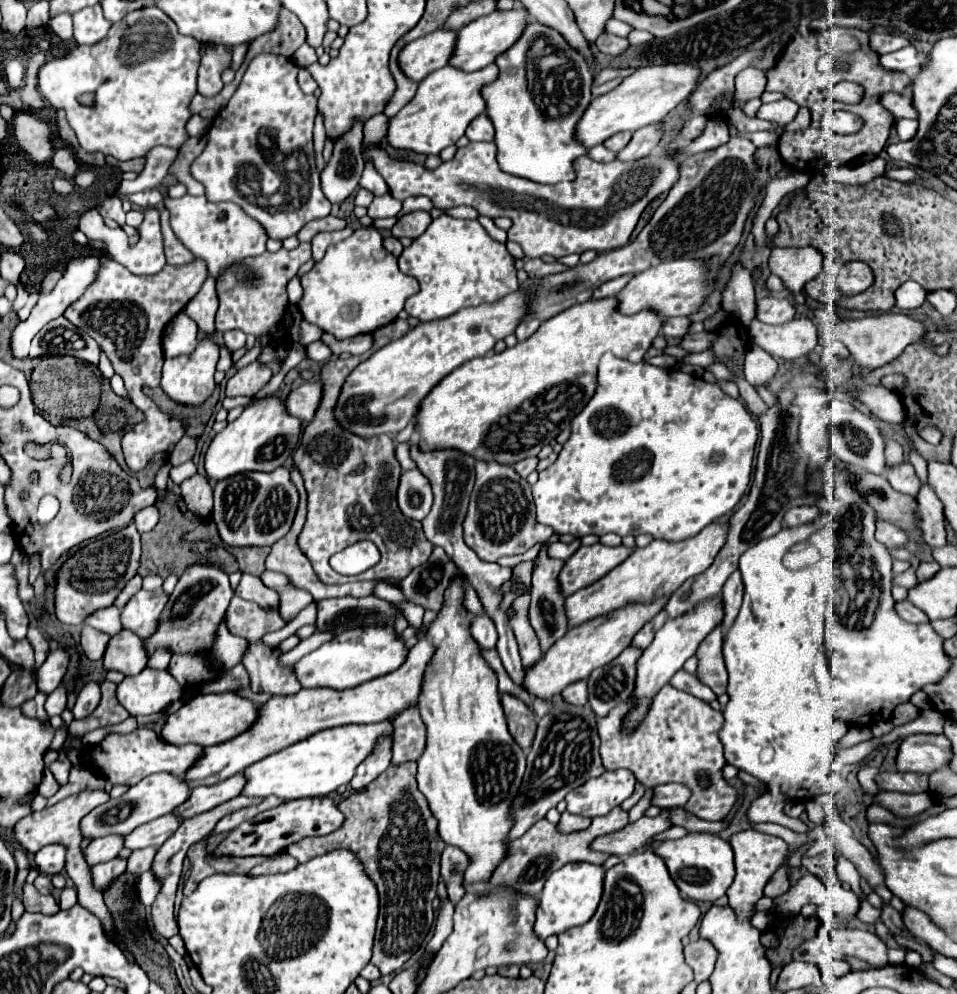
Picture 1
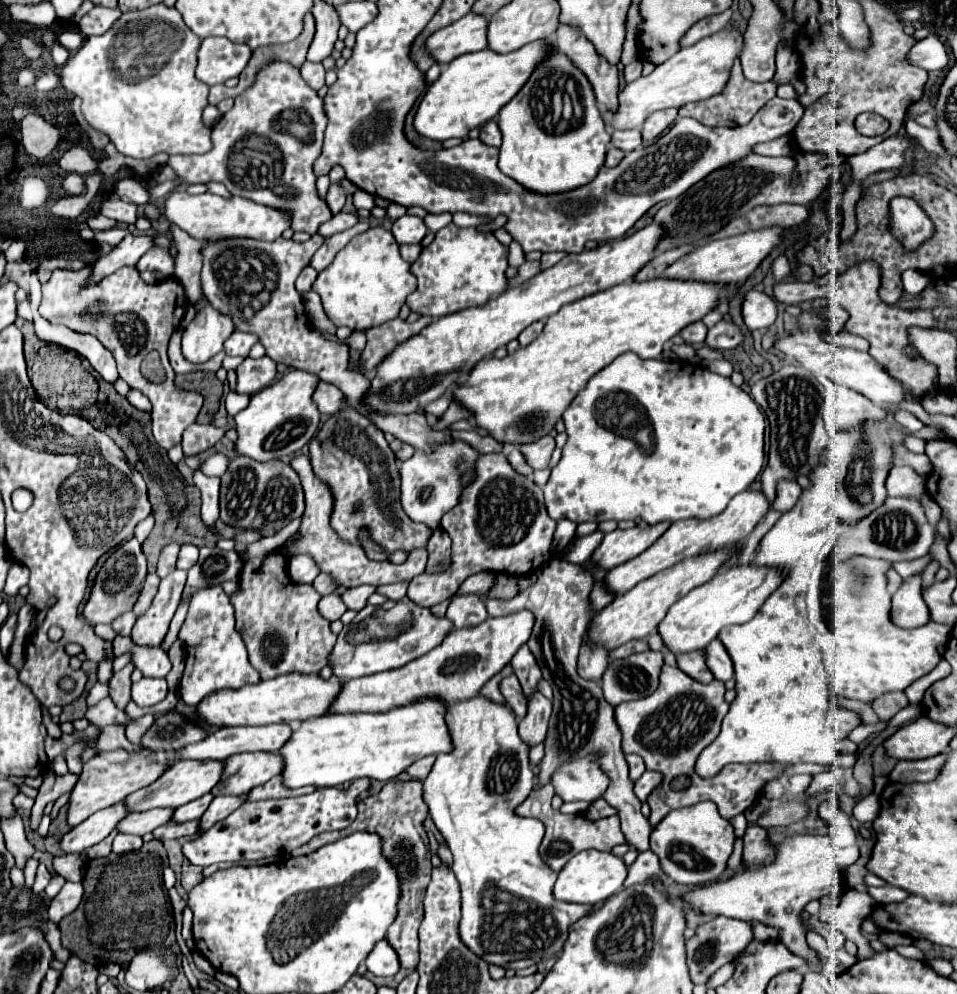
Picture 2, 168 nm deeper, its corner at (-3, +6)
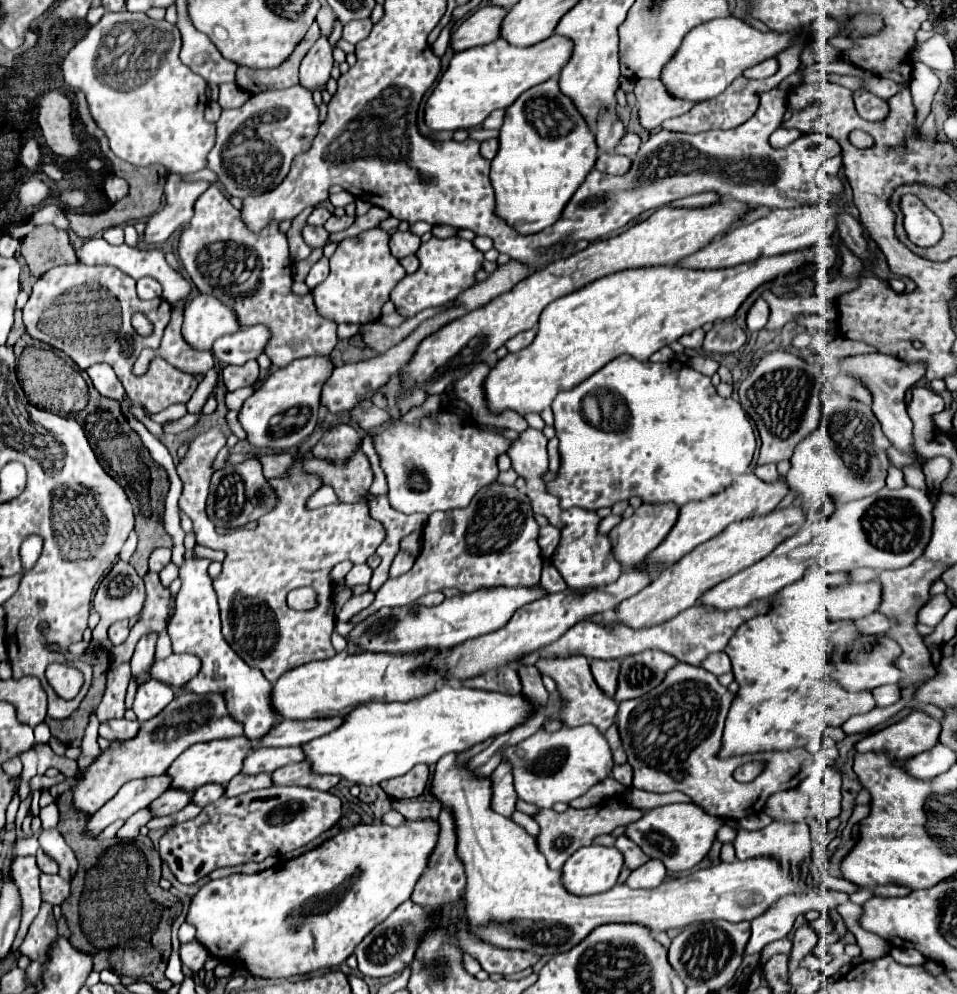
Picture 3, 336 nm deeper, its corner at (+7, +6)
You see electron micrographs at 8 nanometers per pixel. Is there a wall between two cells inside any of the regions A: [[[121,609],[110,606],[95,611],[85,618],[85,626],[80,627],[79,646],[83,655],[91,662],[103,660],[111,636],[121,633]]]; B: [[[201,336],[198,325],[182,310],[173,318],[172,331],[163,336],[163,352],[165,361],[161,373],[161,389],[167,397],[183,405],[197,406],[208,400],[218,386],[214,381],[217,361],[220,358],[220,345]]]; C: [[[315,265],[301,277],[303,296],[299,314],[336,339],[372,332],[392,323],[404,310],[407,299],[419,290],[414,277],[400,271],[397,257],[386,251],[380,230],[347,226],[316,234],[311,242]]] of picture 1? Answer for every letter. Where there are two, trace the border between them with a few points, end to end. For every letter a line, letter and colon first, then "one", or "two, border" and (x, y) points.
A: two, border (85, 626), (89, 625), (110, 636)
B: two, border (200, 335), (195, 347), (190, 352), (165, 358)
C: two, border (354, 227), (350, 236), (332, 244), (316, 263)

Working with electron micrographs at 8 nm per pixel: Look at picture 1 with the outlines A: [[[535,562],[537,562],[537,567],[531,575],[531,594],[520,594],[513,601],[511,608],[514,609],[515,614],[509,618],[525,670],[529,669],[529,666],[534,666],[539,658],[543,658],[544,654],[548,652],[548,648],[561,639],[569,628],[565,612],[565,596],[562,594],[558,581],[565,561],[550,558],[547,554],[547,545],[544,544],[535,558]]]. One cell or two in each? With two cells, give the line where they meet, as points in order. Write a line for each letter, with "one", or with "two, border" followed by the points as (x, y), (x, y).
A: two, border (529, 595), (527, 618), (535, 633), (541, 657)

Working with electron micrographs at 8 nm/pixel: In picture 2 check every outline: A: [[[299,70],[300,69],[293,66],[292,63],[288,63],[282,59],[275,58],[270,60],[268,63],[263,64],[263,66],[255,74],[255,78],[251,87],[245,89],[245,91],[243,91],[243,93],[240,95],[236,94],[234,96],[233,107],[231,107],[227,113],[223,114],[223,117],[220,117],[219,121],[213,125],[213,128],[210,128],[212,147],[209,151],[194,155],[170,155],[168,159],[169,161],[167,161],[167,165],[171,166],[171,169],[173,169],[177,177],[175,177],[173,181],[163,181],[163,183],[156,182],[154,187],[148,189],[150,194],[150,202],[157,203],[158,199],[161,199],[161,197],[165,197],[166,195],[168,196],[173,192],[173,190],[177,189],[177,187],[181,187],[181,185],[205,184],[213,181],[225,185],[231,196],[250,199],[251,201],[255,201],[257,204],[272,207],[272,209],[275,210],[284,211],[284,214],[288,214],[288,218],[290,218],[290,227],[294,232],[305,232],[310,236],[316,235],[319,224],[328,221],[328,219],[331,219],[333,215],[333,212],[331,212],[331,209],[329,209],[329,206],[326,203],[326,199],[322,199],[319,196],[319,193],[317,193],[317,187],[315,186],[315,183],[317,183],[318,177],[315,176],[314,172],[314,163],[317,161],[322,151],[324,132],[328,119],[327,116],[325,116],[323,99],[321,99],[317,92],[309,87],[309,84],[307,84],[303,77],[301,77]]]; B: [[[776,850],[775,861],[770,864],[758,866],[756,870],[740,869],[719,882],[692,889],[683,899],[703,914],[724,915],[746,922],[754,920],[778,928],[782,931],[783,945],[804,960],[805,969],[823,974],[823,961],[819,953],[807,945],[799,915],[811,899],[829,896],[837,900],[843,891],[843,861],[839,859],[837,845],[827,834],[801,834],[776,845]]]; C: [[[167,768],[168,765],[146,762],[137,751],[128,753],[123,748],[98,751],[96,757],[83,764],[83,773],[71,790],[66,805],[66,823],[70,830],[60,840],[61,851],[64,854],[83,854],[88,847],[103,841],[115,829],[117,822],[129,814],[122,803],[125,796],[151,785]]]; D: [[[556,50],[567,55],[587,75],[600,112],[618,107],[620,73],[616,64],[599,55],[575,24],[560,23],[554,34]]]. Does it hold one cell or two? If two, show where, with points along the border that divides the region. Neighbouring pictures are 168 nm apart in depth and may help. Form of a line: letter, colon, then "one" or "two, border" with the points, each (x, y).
A: one
B: one
C: two, border (121, 802), (116, 802), (111, 806), (96, 810), (70, 828)
D: one

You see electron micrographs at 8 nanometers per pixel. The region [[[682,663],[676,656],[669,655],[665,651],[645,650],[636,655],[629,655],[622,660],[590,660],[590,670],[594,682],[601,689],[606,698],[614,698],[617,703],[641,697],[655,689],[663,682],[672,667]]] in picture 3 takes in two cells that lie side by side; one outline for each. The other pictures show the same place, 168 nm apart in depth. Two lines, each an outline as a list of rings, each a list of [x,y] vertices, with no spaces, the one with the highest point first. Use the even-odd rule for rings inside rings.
[[[645,650],[620,660],[617,703],[641,697],[663,682],[672,667],[682,663],[676,656],[665,651]]]
[[[590,660],[590,670],[602,694],[606,698],[614,698],[618,687],[620,660]]]

